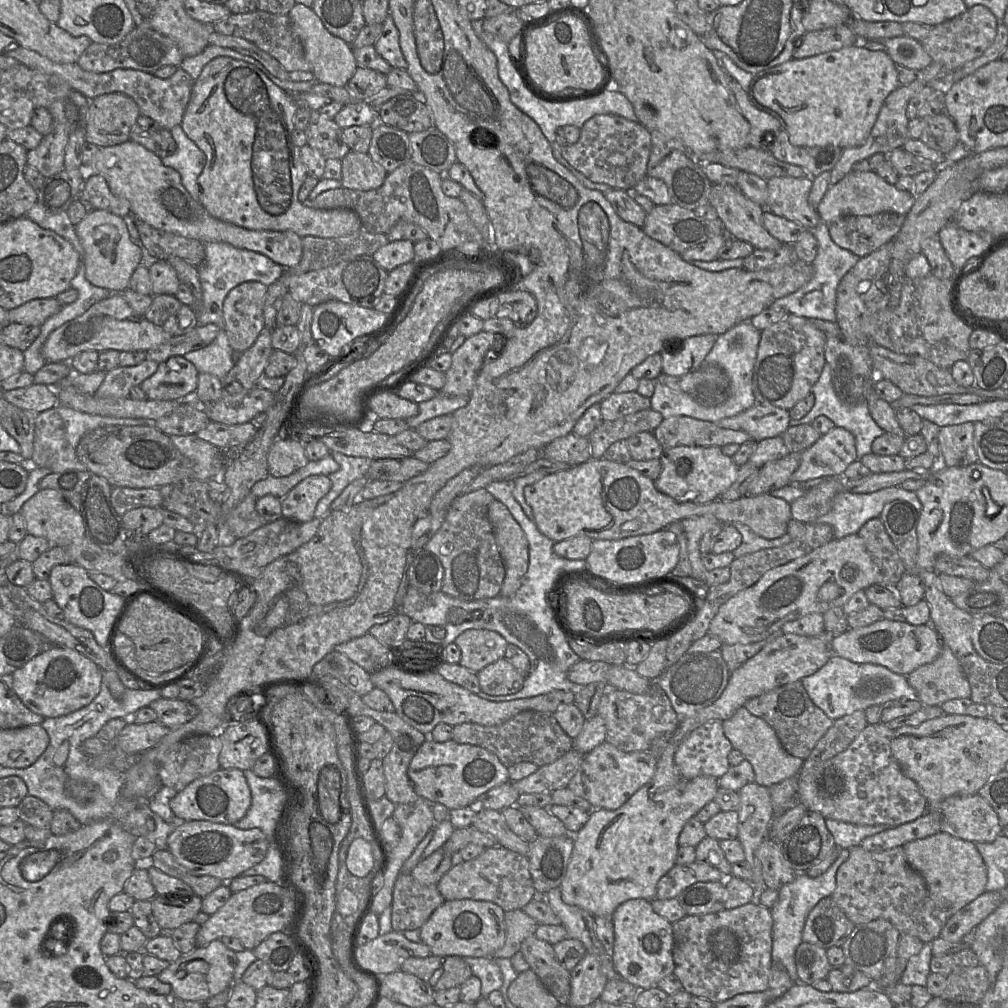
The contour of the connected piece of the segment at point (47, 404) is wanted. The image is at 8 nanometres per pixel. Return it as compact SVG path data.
M44 384L5 391L4 399L31 413L43 412L59 405L55 389Z

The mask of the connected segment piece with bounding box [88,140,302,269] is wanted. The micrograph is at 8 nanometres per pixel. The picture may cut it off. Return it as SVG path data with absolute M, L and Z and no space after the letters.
M128 140L124 143L102 147L98 150L88 172L101 175L107 182L111 192L122 200L126 200L136 218L148 225L202 242L224 242L240 249L247 249L269 257L275 263L286 268L296 266L302 257L301 237L290 230L250 230L212 217L199 201L194 200L182 185L180 174L171 167L163 165L161 158L142 145Z

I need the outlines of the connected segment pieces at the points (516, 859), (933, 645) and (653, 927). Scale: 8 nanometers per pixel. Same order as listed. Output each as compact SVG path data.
M501 846L485 848L475 859L452 866L436 885L445 901L489 901L505 912L523 909L538 896L529 870L529 858Z
M882 617L877 622L831 637L832 654L856 663L872 663L885 666L892 672L908 676L918 667L931 663L941 653L943 643L940 635L929 624L912 625Z
M636 898L620 904L611 916L614 928L612 960L619 977L640 990L657 988L666 976L673 974L673 931L672 924L654 912L651 902Z

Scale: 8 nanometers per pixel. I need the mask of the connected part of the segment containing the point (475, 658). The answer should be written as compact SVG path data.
M468 629L454 643L461 651L459 664L475 673L504 658L508 645L499 633L485 629Z

